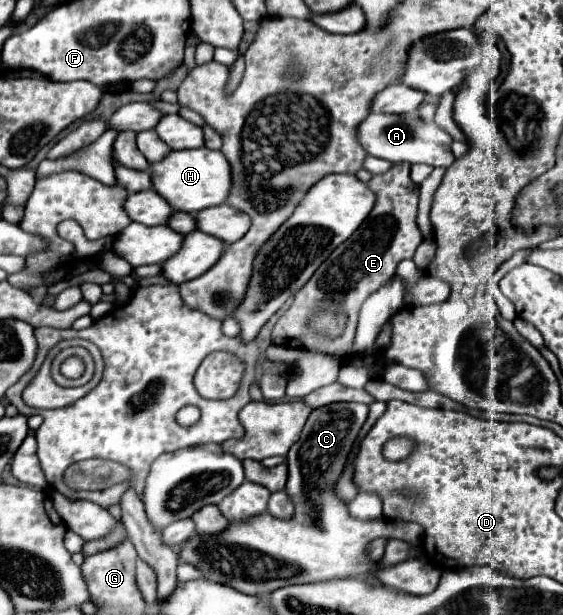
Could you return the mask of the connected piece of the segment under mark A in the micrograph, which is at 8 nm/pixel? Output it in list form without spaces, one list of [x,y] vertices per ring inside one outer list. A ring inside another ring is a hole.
[[[369,113],[365,121],[357,127],[357,141],[361,147],[379,159],[387,159],[391,163],[425,163],[431,167],[449,167],[449,147],[451,137],[441,131],[435,123],[425,123],[411,115],[385,115],[385,113]]]

